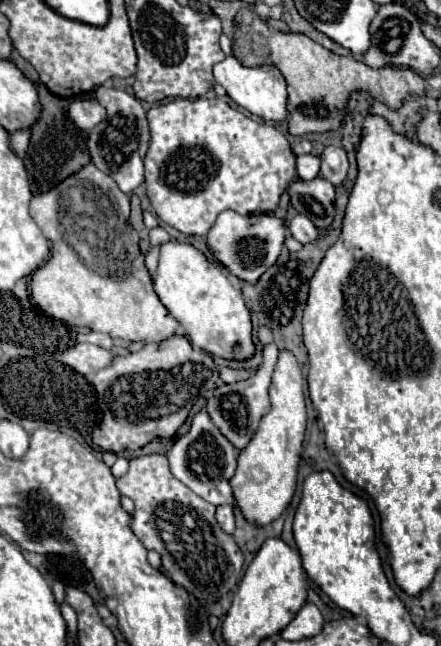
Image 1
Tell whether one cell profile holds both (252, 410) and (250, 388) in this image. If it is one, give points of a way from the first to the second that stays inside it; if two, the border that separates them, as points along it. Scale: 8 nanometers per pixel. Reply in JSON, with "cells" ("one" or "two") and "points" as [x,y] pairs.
{"cells":"one","points":[[250,399]]}

